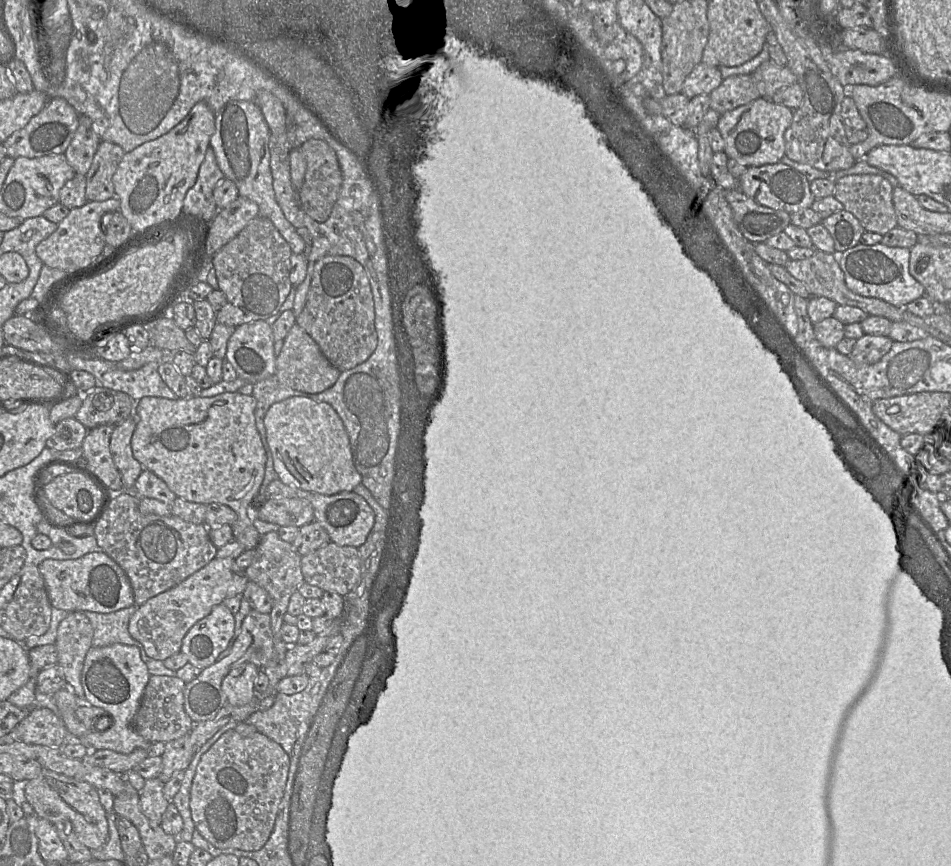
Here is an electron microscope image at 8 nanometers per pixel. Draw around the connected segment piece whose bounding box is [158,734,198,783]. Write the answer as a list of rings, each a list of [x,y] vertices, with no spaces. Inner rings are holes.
[[[189,734],[161,745],[162,769],[158,778],[166,783],[176,772],[185,771],[197,750]]]

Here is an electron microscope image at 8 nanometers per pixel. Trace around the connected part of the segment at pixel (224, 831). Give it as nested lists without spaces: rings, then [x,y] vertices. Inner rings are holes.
[[[235,730],[227,731],[202,755],[196,768],[190,792],[190,810],[196,829],[209,843],[219,849],[261,849],[274,829],[288,771],[288,754],[266,735],[256,732],[244,737]]]

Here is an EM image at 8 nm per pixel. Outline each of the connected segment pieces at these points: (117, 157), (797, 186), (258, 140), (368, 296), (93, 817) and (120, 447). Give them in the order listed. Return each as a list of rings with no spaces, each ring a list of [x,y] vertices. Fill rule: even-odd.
[[[101,141],[86,174],[88,201],[105,201],[115,196],[113,175],[125,151],[117,144]]]
[[[781,162],[747,167],[747,170],[739,178],[739,189],[758,204],[785,211],[788,214],[810,208],[815,201],[807,178],[799,171]]]
[[[230,101],[219,112],[215,113],[215,132],[210,139],[210,148],[213,149],[219,168],[226,179],[233,181],[239,196],[254,201],[259,207],[259,216],[269,219],[281,236],[289,244],[292,253],[302,254],[306,247],[297,229],[286,219],[278,205],[273,188],[273,178],[270,168],[270,138],[271,132],[259,106],[252,101]]]
[[[324,256],[315,266],[307,301],[296,324],[319,345],[340,372],[366,361],[377,346],[375,312],[370,283],[363,266],[348,256]]]
[[[43,769],[35,778],[23,784],[23,794],[35,810],[35,815],[54,824],[69,820],[81,843],[90,850],[102,847],[108,840],[108,822],[97,789],[88,782]]]
[[[134,413],[114,426],[110,437],[110,452],[114,464],[120,472],[123,490],[134,492],[134,484],[143,471],[142,464],[135,459],[131,448],[131,438],[136,428]]]

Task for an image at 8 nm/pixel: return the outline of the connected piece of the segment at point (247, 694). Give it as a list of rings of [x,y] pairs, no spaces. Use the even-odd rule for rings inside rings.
[[[245,662],[234,667],[223,679],[222,690],[227,704],[243,706],[256,698],[255,681],[259,671],[255,664]]]

